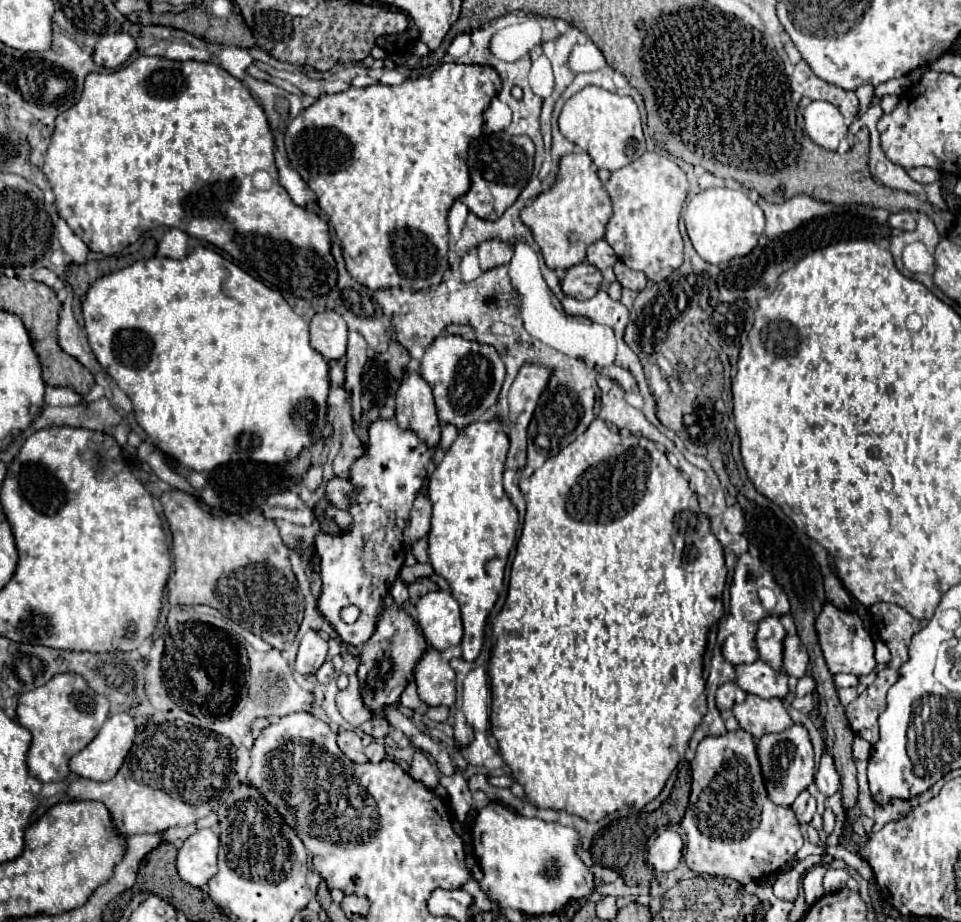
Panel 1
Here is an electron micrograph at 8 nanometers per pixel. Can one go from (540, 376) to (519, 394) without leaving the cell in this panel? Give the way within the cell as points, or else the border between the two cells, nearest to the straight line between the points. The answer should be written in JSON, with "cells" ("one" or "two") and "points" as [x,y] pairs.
{"cells":"one","points":[[518,390]]}

